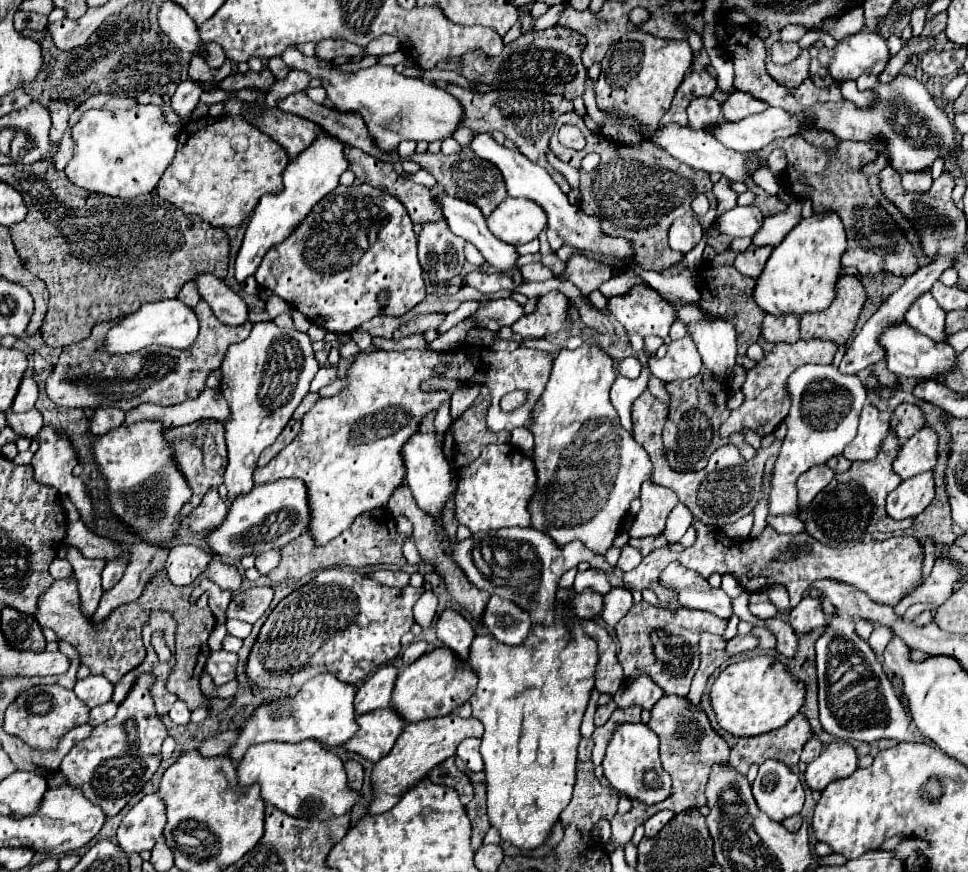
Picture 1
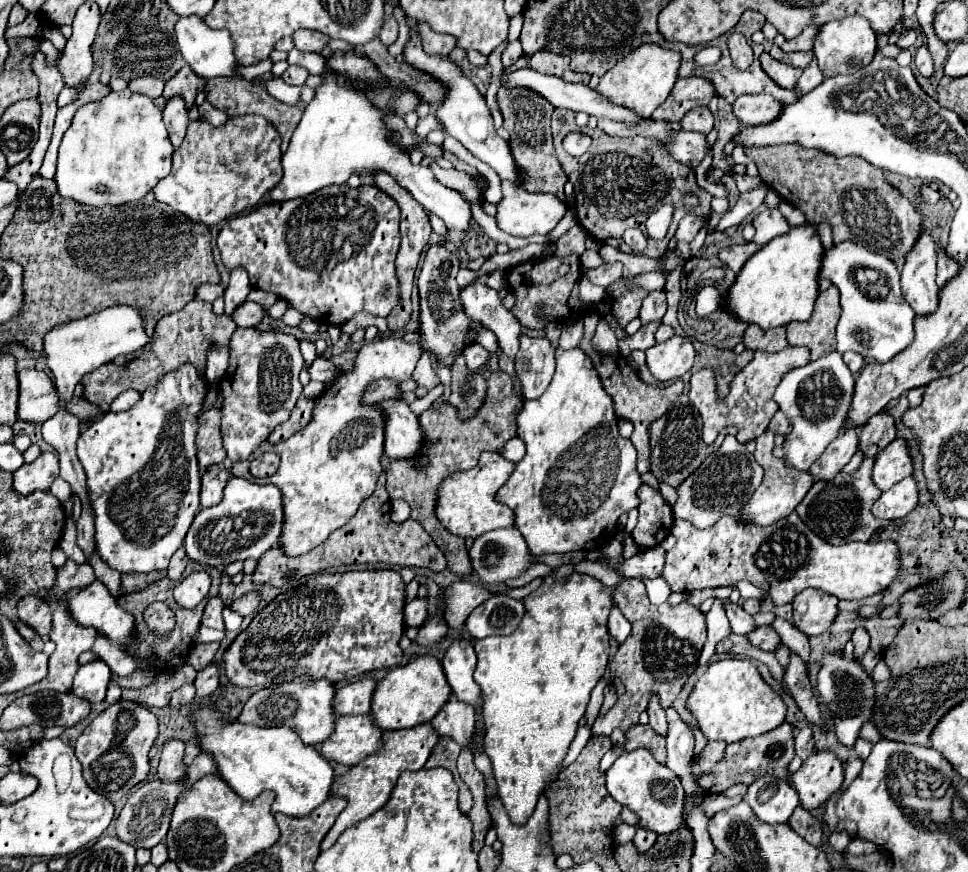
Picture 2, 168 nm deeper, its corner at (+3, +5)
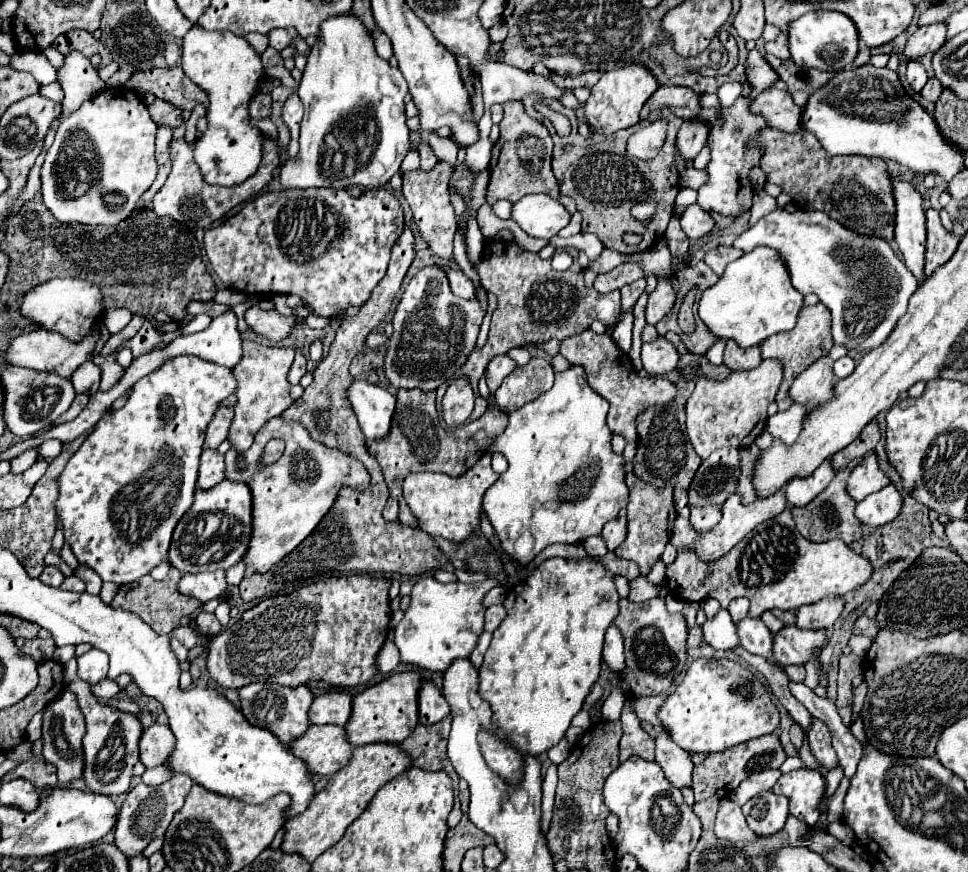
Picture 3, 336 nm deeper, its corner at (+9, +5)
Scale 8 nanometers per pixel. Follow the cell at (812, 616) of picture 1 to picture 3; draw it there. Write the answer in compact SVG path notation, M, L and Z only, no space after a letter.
M830 597L814 605L802 605L796 611L798 629L830 629L844 609L844 597Z

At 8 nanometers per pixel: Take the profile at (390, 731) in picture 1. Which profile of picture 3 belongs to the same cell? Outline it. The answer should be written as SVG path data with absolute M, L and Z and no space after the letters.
M312 725L290 749L318 775L334 775L352 759L352 745L340 725Z

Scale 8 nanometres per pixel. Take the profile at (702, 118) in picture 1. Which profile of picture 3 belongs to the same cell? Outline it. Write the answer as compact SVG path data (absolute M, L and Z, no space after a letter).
M686 119L676 137L676 145L682 157L686 157L688 161L692 161L700 153L706 141L708 141L708 125L694 119Z

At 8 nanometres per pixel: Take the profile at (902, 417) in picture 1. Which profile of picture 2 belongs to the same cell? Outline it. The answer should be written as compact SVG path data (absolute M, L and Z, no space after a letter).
M878 413L876 417L872 417L872 421L868 421L868 423L862 427L858 451L862 451L864 457L874 457L874 455L878 455L888 443L892 443L894 439L896 439L894 417L888 415L888 413Z

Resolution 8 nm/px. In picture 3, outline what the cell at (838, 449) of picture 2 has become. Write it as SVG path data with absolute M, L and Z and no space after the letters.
M826 459L812 475L794 477L786 487L788 503L794 507L808 505L818 493L822 493L822 489L826 489L826 485L834 479L834 475L836 475L836 469L832 467L832 461Z

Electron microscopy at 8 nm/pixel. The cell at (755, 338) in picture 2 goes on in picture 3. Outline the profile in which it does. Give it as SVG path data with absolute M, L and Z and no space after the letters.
M728 339L726 341L726 351L724 351L724 365L728 365L732 371L736 369L752 369L762 363L760 355L760 345L754 345L750 349L738 347L736 341Z

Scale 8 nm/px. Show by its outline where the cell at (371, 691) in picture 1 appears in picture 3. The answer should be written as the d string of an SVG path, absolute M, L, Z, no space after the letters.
M328 691L318 695L310 707L310 723L314 725L346 725L352 713L352 693Z

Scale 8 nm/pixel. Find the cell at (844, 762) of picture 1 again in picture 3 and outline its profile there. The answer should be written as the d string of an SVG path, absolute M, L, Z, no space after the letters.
M802 767L790 771L776 781L772 791L790 799L790 815L798 817L810 827L818 823L818 805L822 803L826 793L826 779L818 769Z

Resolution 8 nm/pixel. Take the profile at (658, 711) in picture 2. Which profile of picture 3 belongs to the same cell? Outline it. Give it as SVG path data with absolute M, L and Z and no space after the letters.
M660 729L654 741L656 741L656 763L664 769L670 783L676 785L678 789L692 785L694 763L690 755L670 739L670 733L666 729Z

